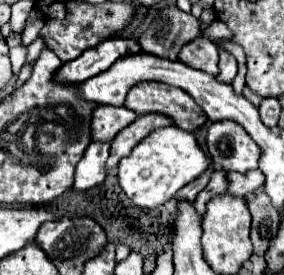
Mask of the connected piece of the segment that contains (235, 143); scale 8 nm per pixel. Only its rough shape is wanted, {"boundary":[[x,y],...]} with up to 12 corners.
{"boundary":[[214,122],[206,146],[226,172],[258,168],[260,148],[236,122]]}

